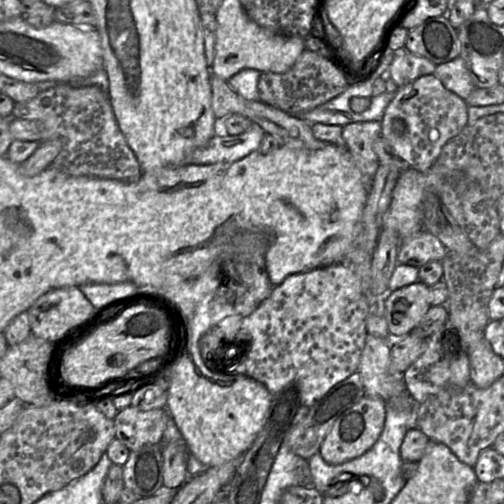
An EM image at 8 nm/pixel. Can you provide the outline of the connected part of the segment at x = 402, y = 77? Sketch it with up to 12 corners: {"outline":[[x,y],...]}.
{"outline":[[406,48],[389,73],[397,87],[434,74],[436,64]]}

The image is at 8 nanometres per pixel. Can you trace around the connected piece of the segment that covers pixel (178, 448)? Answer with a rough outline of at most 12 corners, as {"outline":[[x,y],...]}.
{"outline":[[169,415],[164,431],[163,486],[180,488],[193,477],[189,450]]}

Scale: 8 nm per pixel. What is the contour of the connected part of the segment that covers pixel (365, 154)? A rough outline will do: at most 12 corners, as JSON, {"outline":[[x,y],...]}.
{"outline":[[378,121],[350,123],[342,130],[348,151],[367,179],[377,172],[373,144]]}

